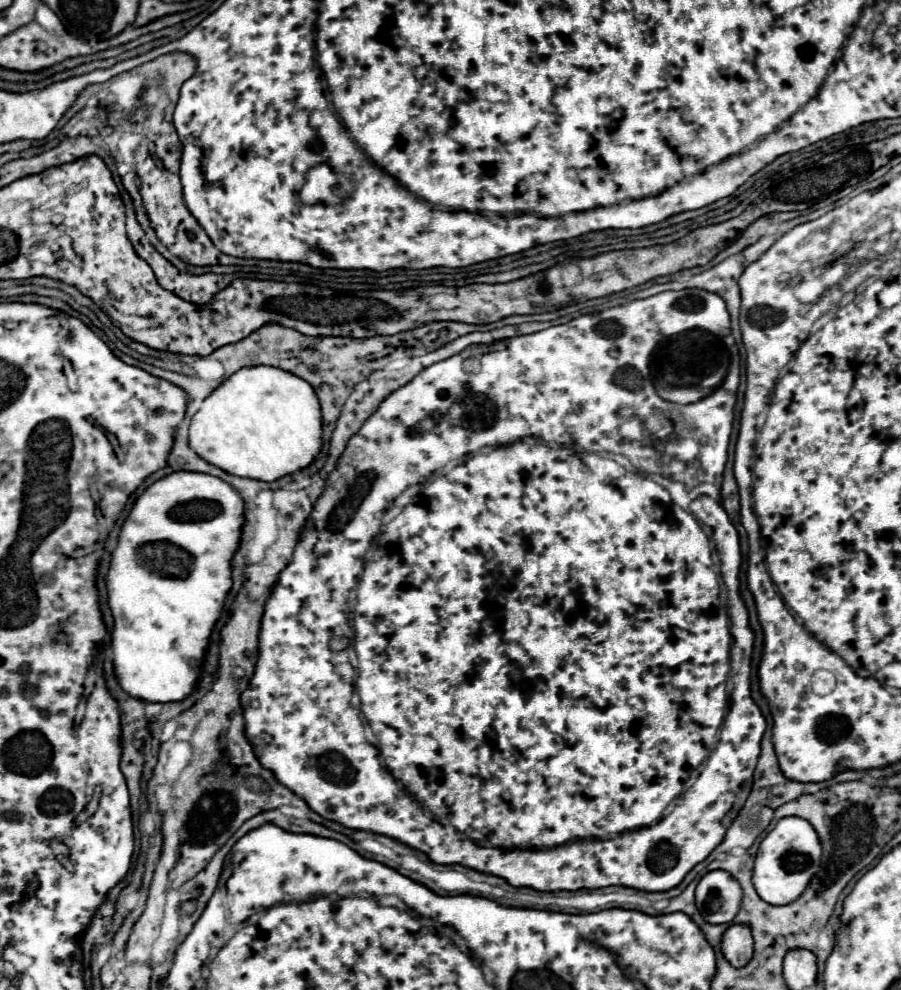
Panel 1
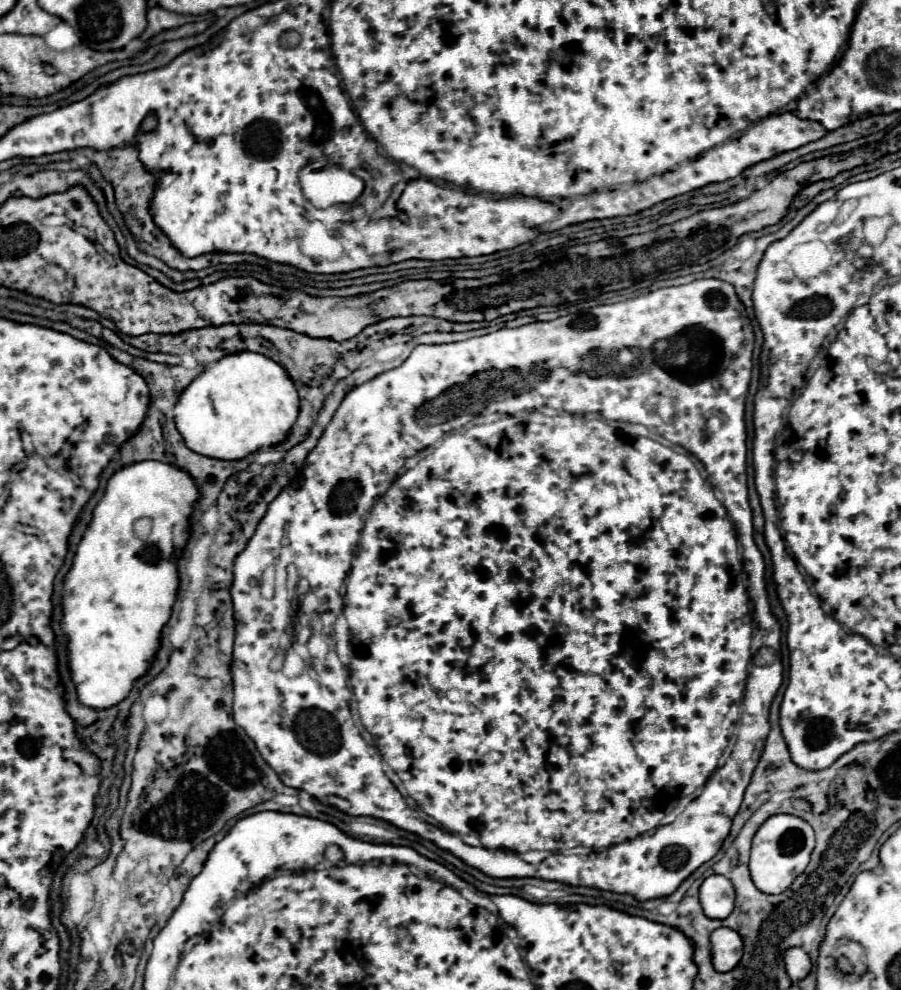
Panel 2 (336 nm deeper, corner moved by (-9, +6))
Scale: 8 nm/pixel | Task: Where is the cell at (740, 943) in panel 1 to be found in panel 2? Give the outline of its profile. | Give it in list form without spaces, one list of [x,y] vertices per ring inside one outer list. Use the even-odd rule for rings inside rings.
[[[716,929],[710,935],[712,965],[716,971],[730,971],[742,959],[742,939],[734,929]]]

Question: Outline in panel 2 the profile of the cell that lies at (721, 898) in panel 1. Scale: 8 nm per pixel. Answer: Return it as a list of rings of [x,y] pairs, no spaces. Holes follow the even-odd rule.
[[[710,875],[700,885],[700,903],[710,919],[726,919],[734,909],[734,887],[722,875]]]

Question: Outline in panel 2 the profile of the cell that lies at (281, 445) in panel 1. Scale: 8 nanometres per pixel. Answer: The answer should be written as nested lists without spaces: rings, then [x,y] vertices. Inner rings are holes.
[[[252,351],[226,355],[204,369],[178,397],[176,429],[186,447],[214,459],[242,459],[260,447],[282,443],[298,417],[298,393],[286,371],[268,357]]]

